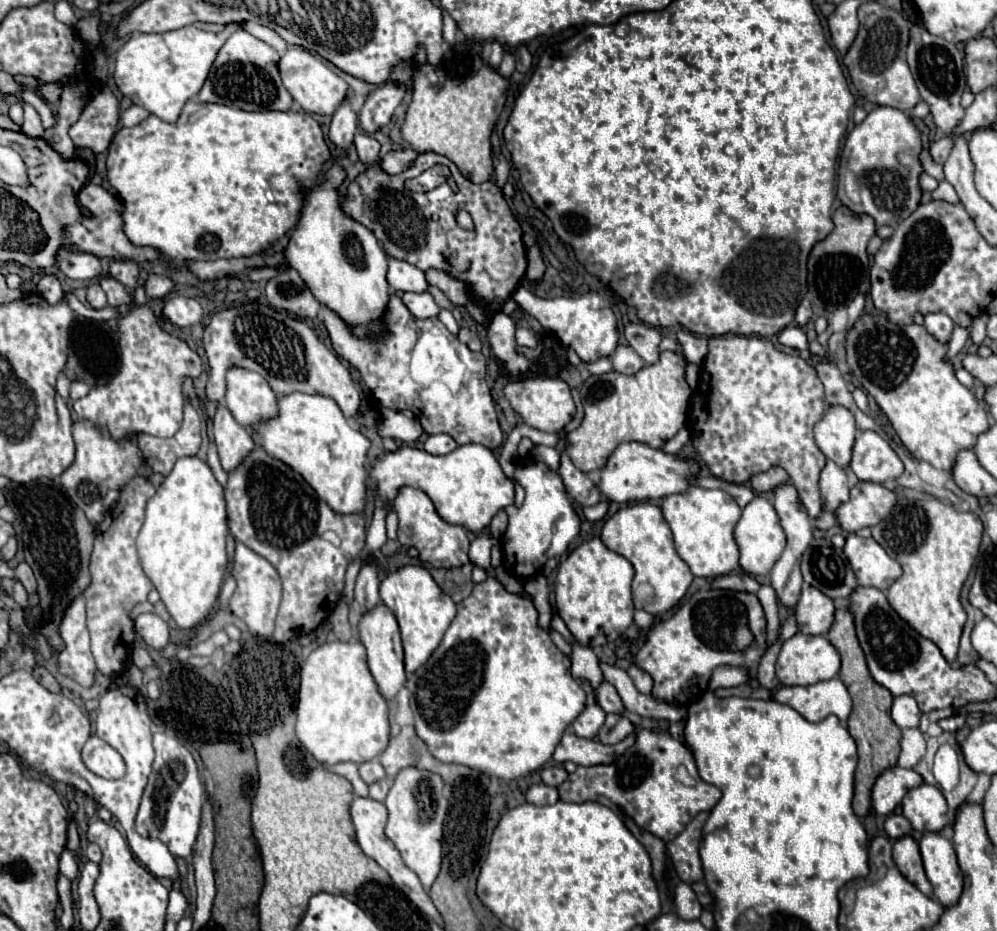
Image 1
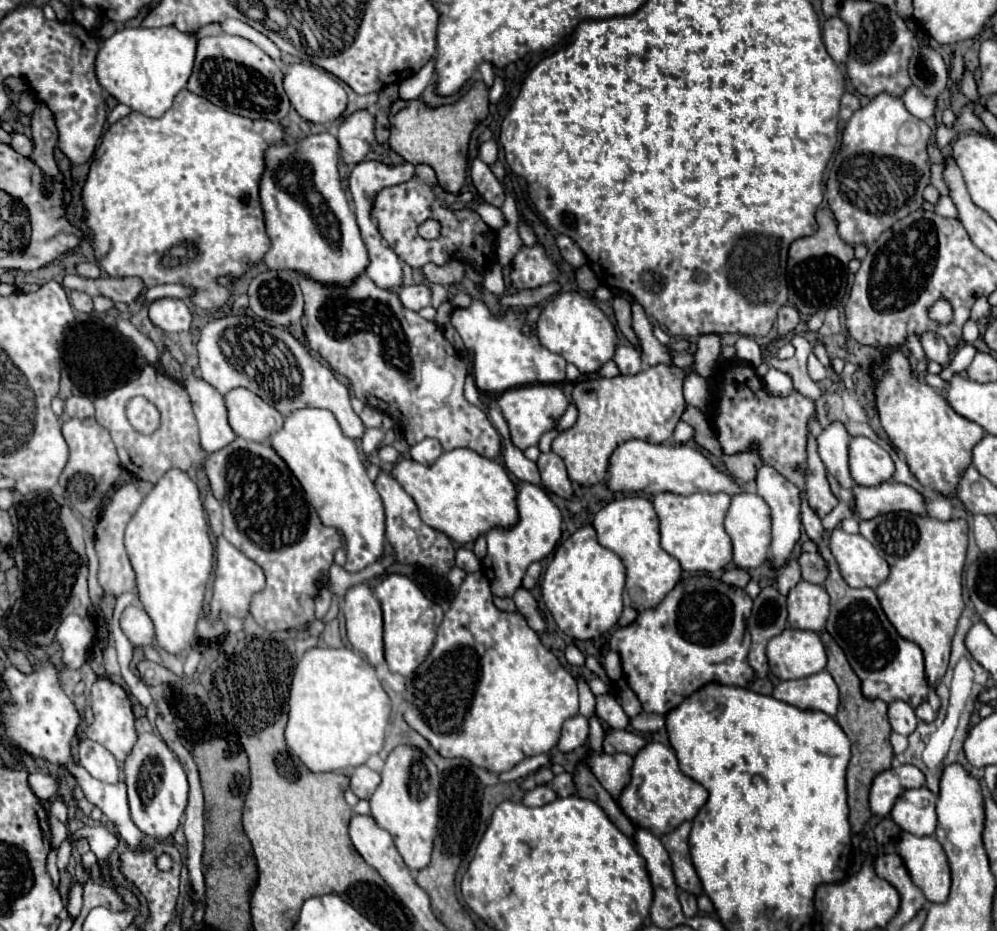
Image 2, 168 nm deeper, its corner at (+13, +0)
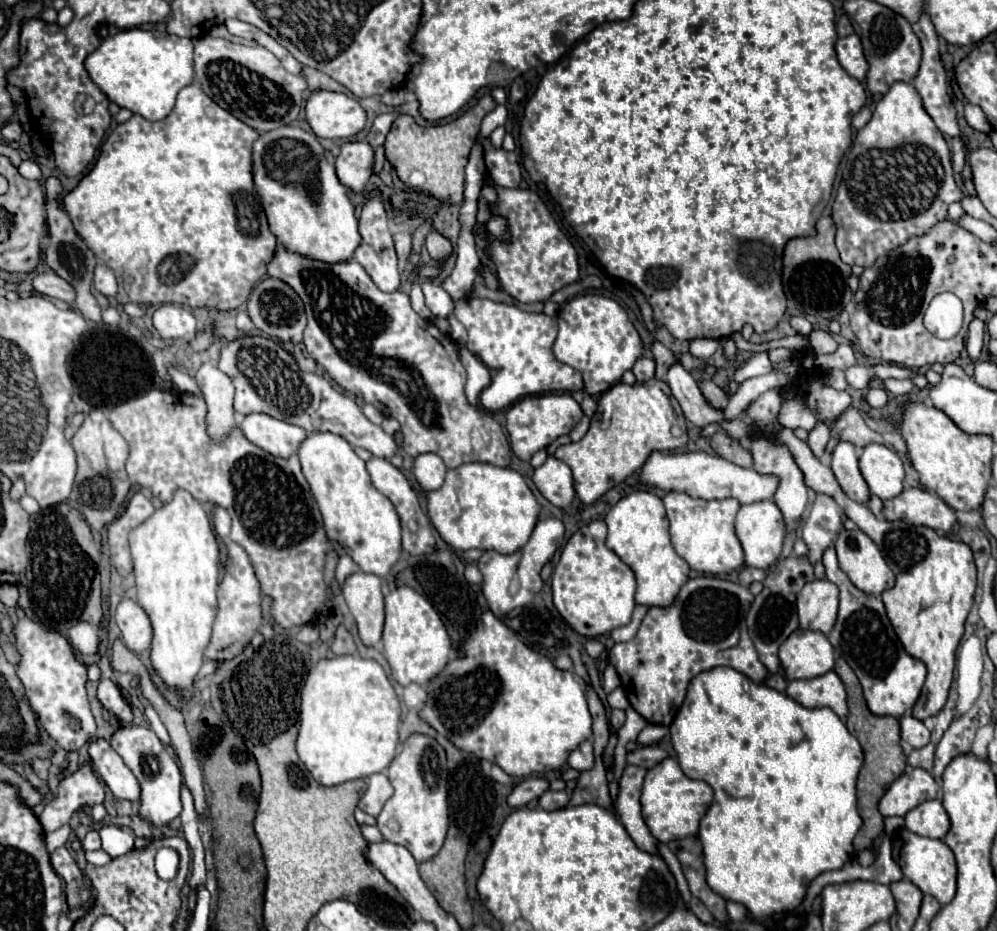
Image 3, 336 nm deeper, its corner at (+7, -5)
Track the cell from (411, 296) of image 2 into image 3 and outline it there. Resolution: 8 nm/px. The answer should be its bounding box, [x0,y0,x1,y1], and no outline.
[422,282,582,412]

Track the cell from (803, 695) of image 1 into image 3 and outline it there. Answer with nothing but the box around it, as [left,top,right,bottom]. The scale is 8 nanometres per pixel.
[786,670,848,720]

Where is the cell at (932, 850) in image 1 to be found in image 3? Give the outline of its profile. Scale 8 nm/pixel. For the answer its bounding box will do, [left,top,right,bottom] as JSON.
[892,828,956,906]

